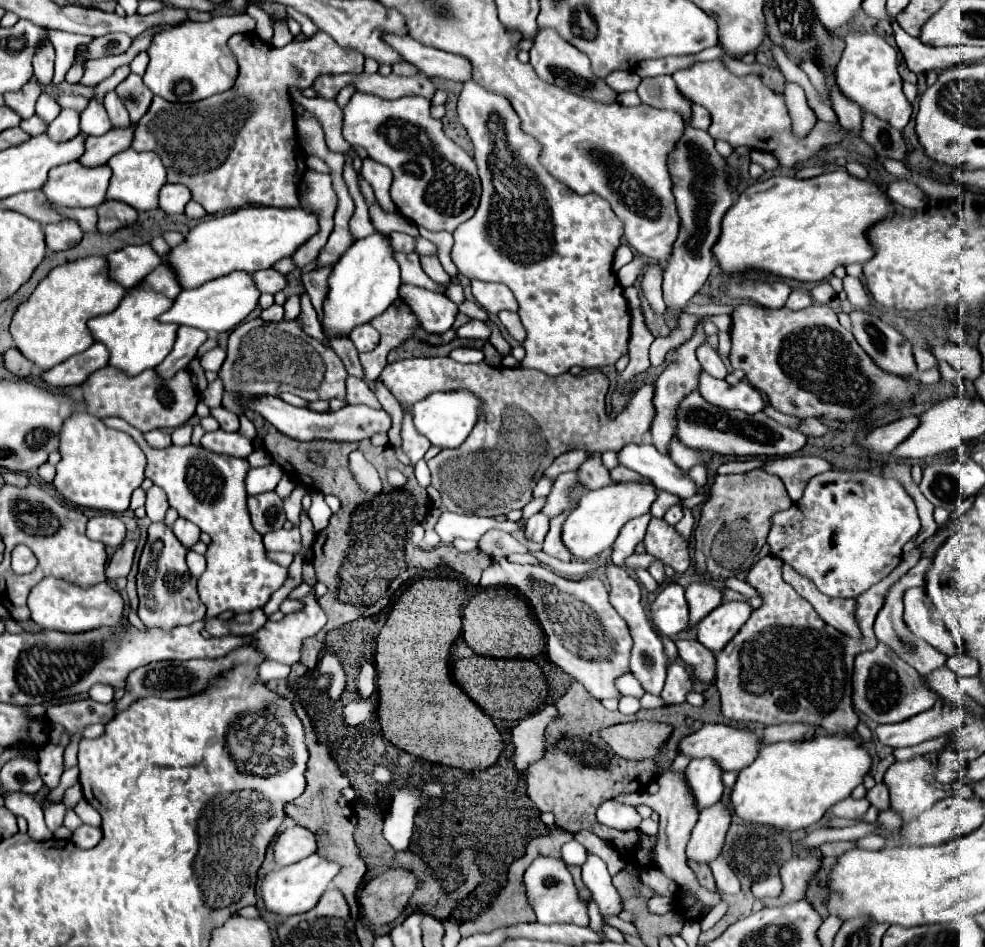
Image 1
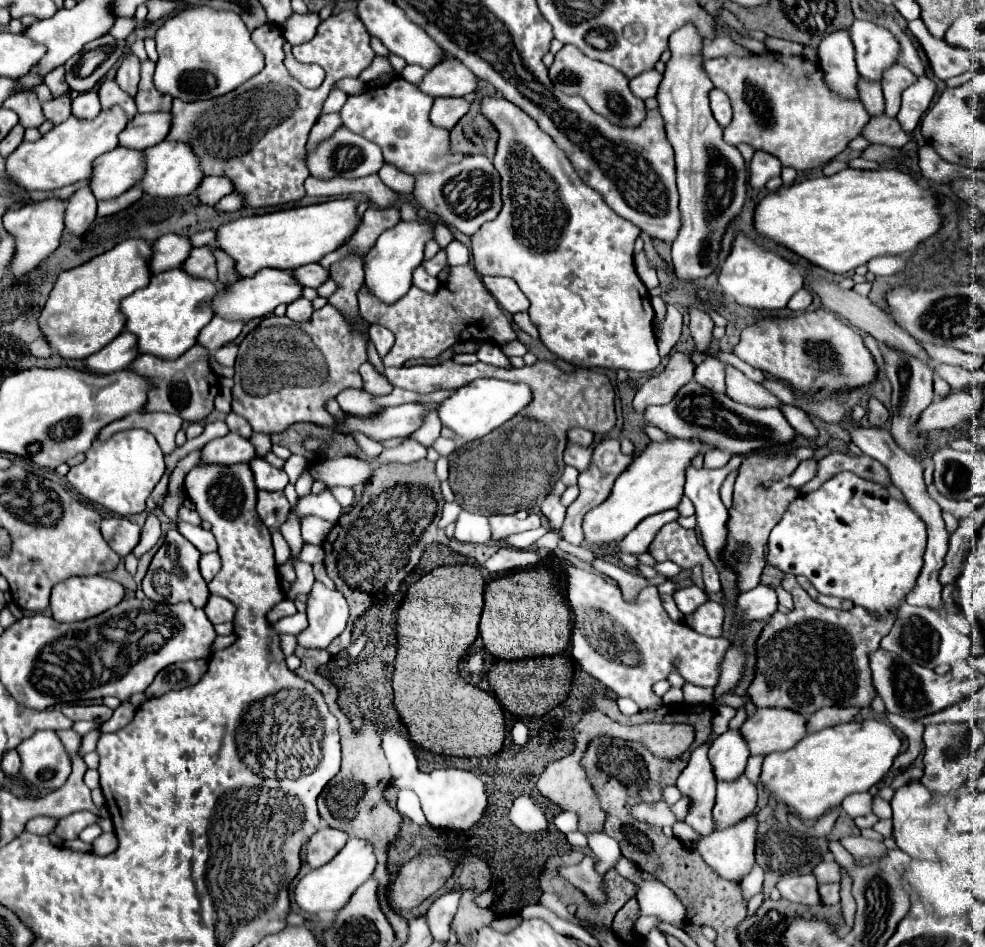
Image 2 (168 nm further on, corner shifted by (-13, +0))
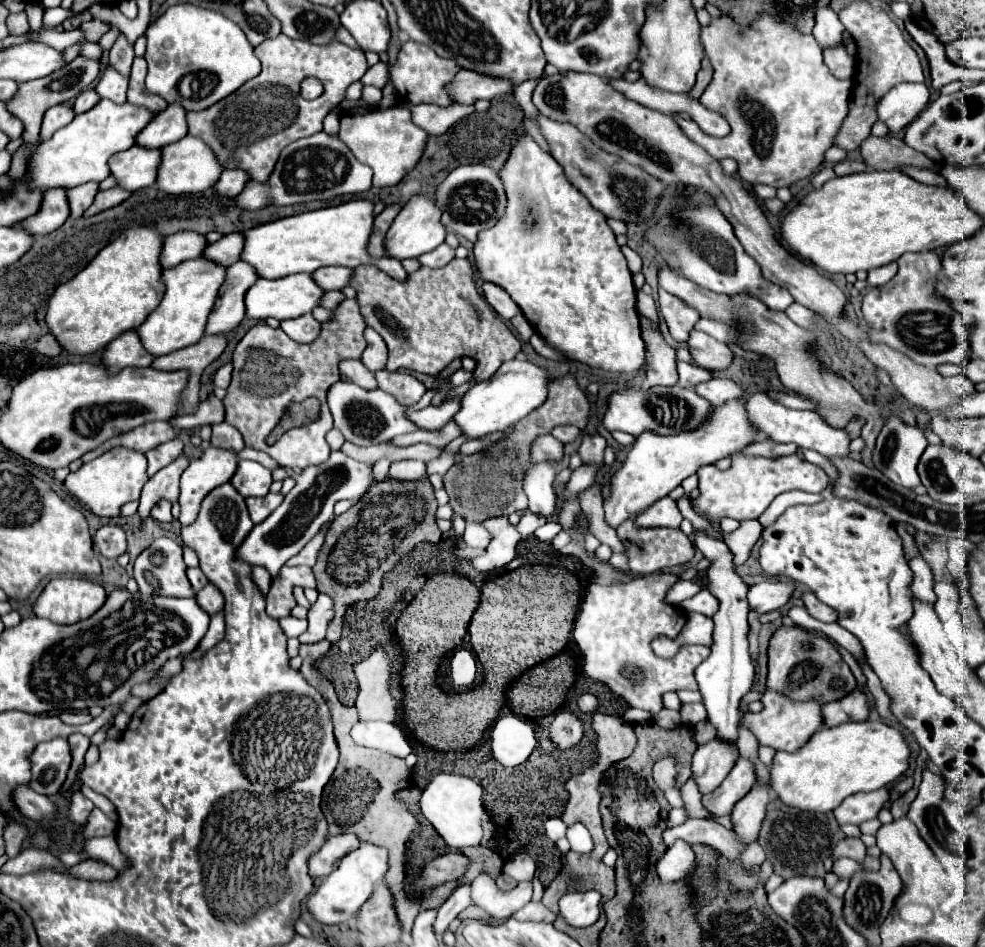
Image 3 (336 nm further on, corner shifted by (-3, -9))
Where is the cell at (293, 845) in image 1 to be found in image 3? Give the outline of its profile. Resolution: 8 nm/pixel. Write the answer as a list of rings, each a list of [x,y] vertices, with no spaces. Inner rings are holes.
[[[336,835],[336,837],[328,837],[326,843],[322,845],[320,851],[316,851],[310,859],[308,859],[308,871],[314,879],[326,877],[332,873],[334,867],[338,867],[340,857],[344,857],[346,853],[354,851],[358,847],[358,837],[352,835]]]

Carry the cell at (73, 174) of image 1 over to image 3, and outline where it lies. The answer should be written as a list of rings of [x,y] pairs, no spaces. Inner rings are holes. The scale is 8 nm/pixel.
[[[134,145],[110,157],[108,165],[118,187],[134,193],[138,189],[154,185],[158,157],[160,157],[160,149],[144,149]]]

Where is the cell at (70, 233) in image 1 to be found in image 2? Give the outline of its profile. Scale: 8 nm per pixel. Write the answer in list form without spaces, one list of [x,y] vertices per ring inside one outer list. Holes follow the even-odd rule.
[[[86,184],[68,198],[64,220],[66,230],[82,236],[90,228],[94,218],[96,218],[96,196],[92,194],[92,188]]]

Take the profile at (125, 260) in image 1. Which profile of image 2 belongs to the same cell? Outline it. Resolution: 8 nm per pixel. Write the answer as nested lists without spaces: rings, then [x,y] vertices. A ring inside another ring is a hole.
[[[168,234],[168,236],[160,236],[160,240],[156,240],[152,248],[154,248],[154,254],[152,254],[150,268],[152,268],[152,274],[158,274],[180,266],[188,258],[192,244],[188,236]]]

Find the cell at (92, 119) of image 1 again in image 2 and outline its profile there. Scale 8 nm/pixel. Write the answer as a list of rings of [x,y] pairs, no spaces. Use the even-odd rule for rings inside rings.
[[[104,80],[104,82],[100,84],[98,94],[100,94],[100,102],[102,102],[102,108],[104,108],[104,110],[106,110],[106,108],[112,108],[114,104],[118,104],[128,116],[132,116],[132,118],[136,116],[134,98],[128,96],[128,92],[124,92],[124,90],[116,84],[116,80]]]

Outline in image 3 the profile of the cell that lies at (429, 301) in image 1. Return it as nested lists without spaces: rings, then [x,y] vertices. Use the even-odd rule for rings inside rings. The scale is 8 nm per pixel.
[[[364,199],[340,203],[336,207],[324,207],[318,211],[306,211],[300,215],[284,217],[278,221],[270,221],[266,225],[252,227],[244,231],[244,249],[240,259],[254,267],[258,277],[278,279],[294,273],[314,273],[314,269],[326,265],[342,265],[342,267],[358,267],[358,265],[376,265],[384,273],[388,273],[396,281],[406,281],[408,273],[400,261],[382,257],[370,259],[366,253],[368,235],[372,229],[374,205]]]

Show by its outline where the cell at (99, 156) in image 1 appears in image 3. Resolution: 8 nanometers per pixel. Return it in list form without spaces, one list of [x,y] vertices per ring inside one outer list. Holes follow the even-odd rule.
[[[168,105],[166,111],[154,115],[154,119],[136,135],[136,145],[146,149],[160,149],[162,145],[182,139],[186,133],[186,111],[182,105]]]

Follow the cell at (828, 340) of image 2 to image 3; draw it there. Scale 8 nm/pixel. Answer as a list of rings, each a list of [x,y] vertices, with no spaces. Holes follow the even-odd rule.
[[[692,331],[688,339],[688,349],[696,361],[696,365],[712,371],[728,369],[734,361],[734,353],[720,341],[708,337],[706,333]]]

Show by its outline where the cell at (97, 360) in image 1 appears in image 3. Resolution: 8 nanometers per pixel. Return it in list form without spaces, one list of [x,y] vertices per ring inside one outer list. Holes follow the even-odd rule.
[[[128,331],[116,337],[112,343],[108,343],[108,347],[102,353],[100,363],[106,367],[108,375],[110,373],[116,375],[124,367],[148,367],[152,359],[154,357],[150,357],[150,353],[142,349],[138,335],[134,331]]]

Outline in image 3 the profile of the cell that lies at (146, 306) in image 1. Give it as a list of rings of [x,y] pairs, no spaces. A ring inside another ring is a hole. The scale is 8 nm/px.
[[[204,257],[184,261],[172,269],[164,269],[162,271],[162,283],[166,287],[164,299],[146,317],[146,321],[134,329],[142,341],[142,347],[150,355],[158,357],[200,341],[204,335],[206,317],[212,311],[212,305],[216,301],[218,287],[222,285],[222,281],[224,281],[224,267],[214,265],[212,261],[206,261]]]

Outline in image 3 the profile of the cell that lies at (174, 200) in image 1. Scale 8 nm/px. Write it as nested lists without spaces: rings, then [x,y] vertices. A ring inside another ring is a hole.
[[[226,169],[226,171],[222,171],[214,189],[218,191],[218,195],[236,197],[244,189],[246,183],[248,183],[246,173],[240,173],[240,169]]]

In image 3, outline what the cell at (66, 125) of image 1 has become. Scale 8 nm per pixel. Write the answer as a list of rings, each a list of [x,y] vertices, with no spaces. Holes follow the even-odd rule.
[[[90,89],[90,91],[84,91],[84,93],[78,95],[78,99],[76,99],[76,103],[74,103],[74,113],[76,113],[76,115],[86,113],[86,111],[90,111],[96,103],[98,103],[98,95],[96,95],[92,89]]]

